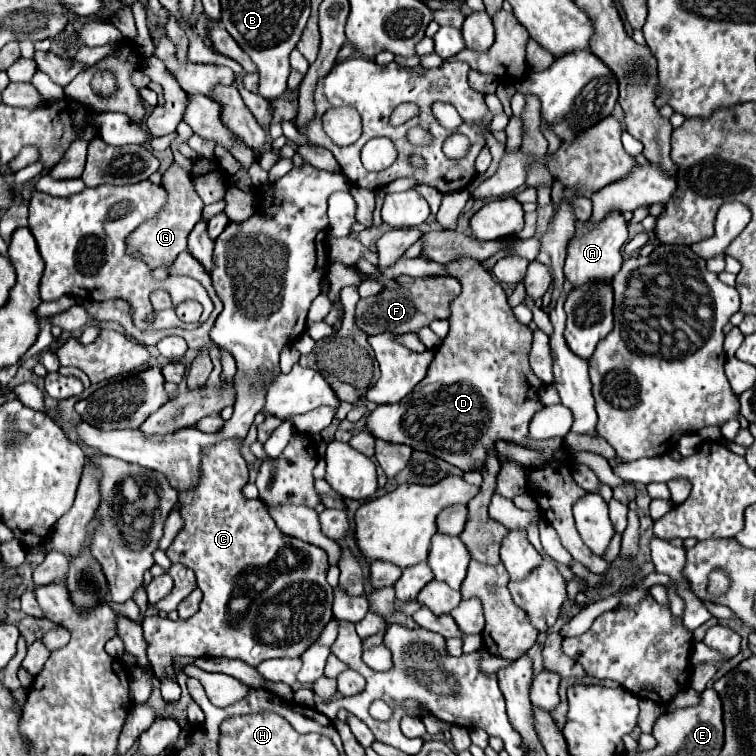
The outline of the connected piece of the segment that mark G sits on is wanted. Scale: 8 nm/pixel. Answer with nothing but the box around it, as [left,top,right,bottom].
[125,162,205,270]

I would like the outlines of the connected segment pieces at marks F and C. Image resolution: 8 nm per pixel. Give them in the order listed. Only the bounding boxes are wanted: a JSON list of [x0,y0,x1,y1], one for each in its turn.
[[355,276,459,334],[143,438,333,681]]

